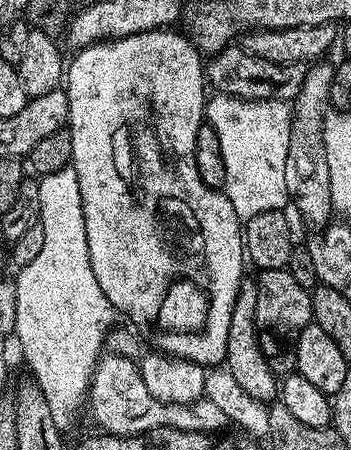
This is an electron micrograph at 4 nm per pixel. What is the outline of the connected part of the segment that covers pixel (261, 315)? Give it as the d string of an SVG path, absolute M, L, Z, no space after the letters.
M288 269L258 271L255 323L260 333L259 347L274 374L286 376L295 370L295 338L292 336L299 335L312 322L311 291L297 284Z

